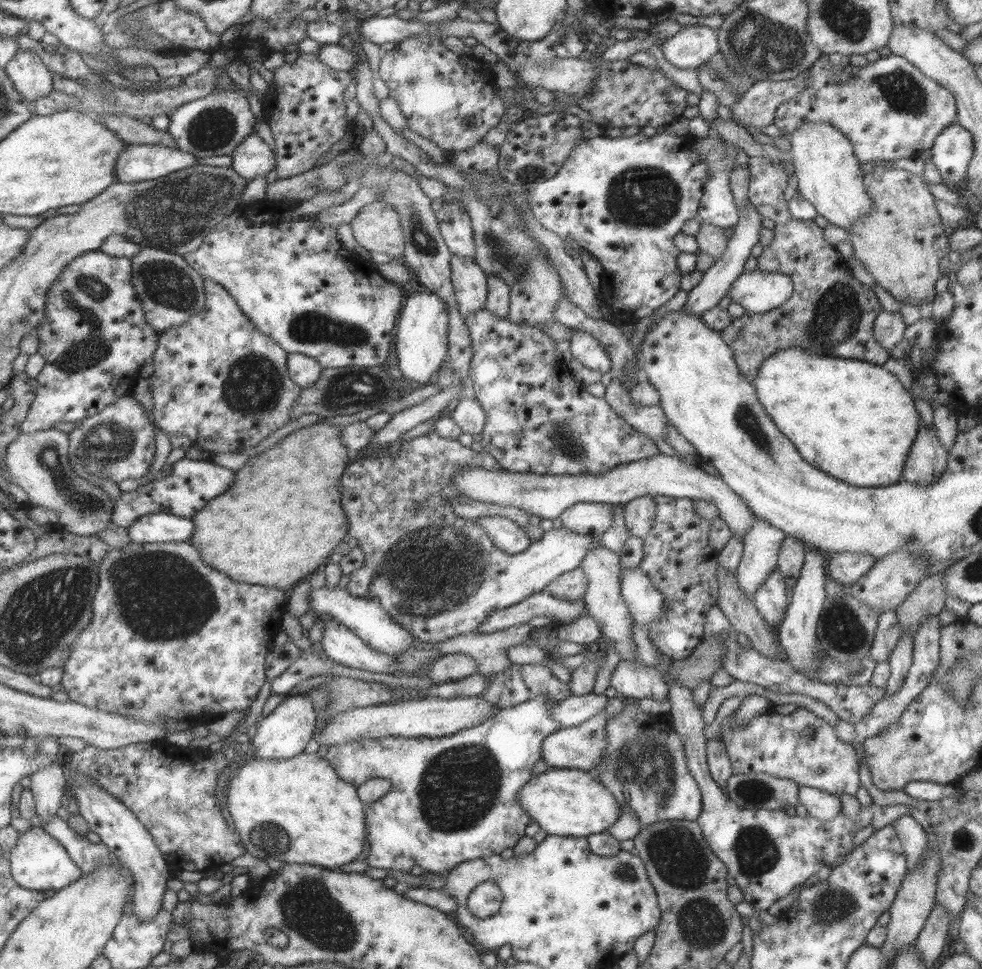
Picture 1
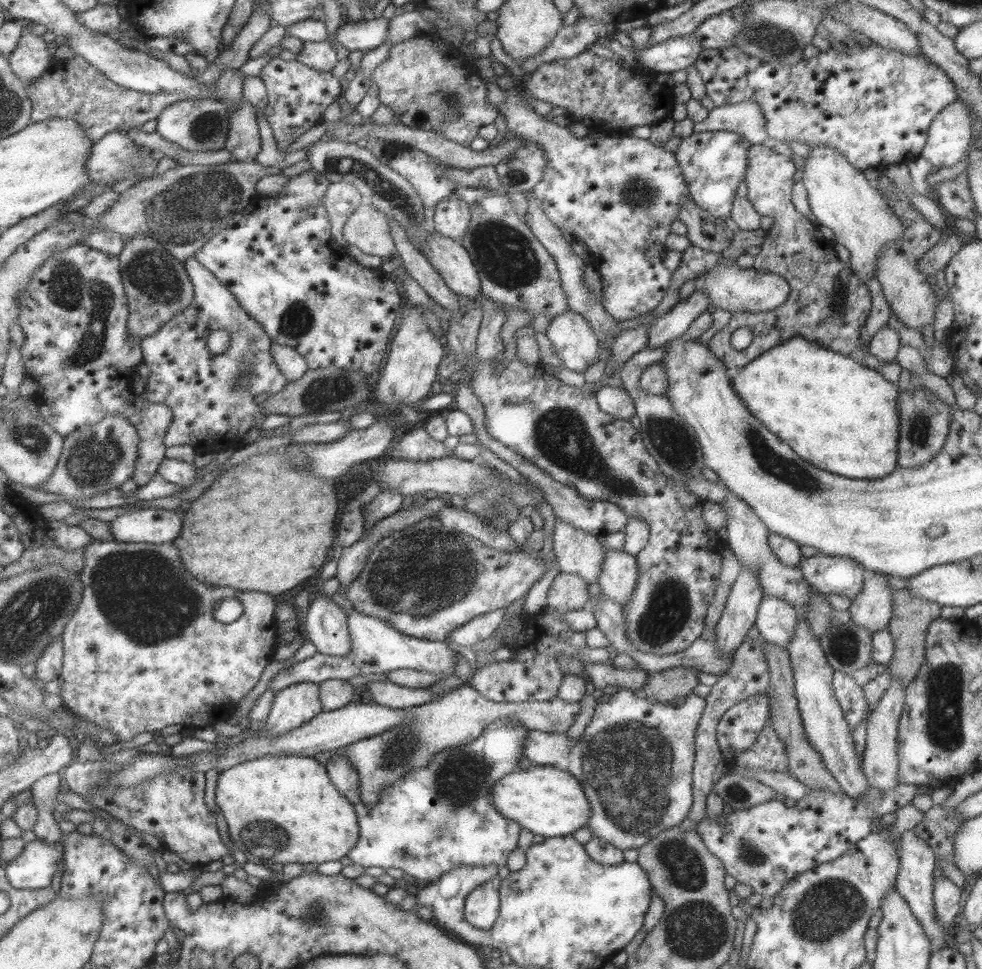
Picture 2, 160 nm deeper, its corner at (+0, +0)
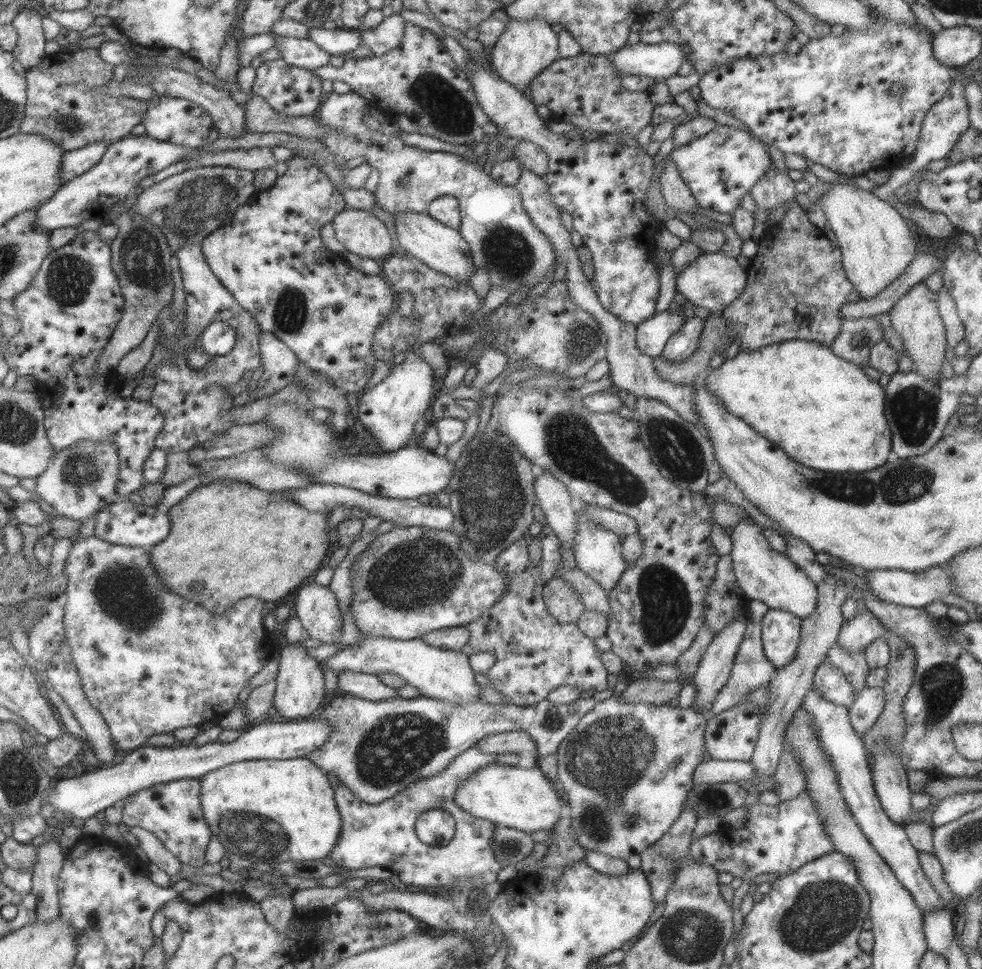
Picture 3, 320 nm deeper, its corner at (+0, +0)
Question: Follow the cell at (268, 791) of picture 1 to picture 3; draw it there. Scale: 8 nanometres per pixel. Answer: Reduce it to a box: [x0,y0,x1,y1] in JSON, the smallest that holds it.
[199,759,340,862]

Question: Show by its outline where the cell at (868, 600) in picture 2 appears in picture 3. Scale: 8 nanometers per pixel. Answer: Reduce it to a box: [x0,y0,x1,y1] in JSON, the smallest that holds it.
[836,609,886,655]

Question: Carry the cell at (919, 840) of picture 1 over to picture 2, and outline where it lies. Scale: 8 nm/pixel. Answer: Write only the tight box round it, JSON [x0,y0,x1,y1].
[894,830,950,951]

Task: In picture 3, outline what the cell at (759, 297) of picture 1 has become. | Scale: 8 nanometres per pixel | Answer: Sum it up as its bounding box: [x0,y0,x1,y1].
[674,250,746,313]

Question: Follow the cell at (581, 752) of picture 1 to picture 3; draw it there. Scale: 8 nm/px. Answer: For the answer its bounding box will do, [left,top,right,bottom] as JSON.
[473,731,539,758]

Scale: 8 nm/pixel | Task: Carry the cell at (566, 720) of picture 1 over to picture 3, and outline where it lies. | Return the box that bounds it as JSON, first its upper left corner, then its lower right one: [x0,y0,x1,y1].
[304,692,598,804]

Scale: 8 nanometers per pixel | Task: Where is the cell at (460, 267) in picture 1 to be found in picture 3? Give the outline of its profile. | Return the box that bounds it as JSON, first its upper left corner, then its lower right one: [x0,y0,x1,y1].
[393,212,474,281]

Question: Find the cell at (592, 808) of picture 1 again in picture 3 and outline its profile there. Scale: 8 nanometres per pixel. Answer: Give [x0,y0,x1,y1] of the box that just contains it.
[453,763,563,833]

